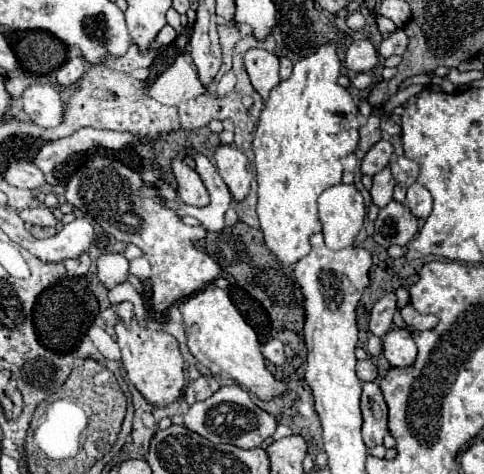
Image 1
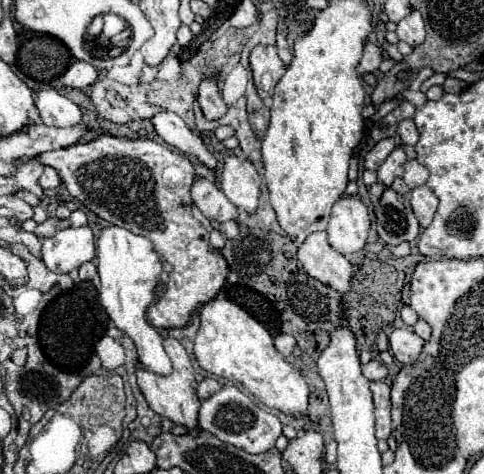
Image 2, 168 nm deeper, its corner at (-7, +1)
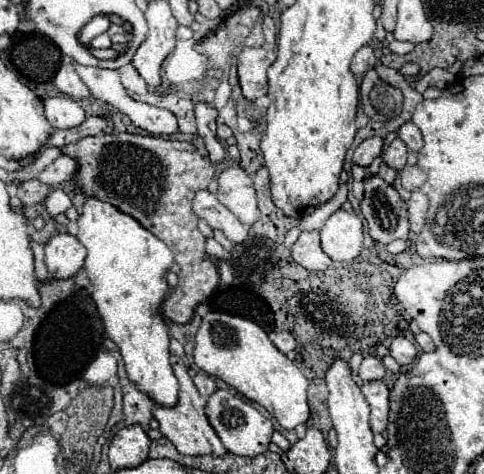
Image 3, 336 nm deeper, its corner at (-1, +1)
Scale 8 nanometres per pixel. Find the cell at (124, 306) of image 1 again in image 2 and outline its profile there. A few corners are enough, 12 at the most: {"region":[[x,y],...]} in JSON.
{"region":[[103,228],[99,300],[137,346],[141,364],[169,374],[161,334],[145,312],[161,274],[143,236]]}

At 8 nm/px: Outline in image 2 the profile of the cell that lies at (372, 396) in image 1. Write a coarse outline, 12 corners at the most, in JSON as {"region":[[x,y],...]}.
{"region":[[371,382],[377,438],[391,434],[389,384]]}

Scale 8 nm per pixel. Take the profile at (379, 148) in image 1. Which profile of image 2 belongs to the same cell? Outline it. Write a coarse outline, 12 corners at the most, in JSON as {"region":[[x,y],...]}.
{"region":[[393,138],[377,142],[365,156],[365,168],[377,170],[395,148]]}

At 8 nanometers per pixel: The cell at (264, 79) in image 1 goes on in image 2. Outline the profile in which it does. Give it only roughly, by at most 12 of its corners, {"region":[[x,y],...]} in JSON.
{"region":[[275,46],[251,50],[257,92],[269,98],[283,78],[285,64]]}

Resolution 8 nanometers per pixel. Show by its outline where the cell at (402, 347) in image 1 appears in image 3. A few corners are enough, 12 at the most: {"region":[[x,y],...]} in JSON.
{"region":[[405,336],[391,338],[391,356],[401,366],[413,364],[419,348]]}

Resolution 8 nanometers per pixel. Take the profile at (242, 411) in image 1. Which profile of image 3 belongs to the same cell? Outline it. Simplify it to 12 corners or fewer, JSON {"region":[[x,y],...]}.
{"region":[[217,390],[205,408],[237,456],[267,450],[271,420],[251,402]]}

